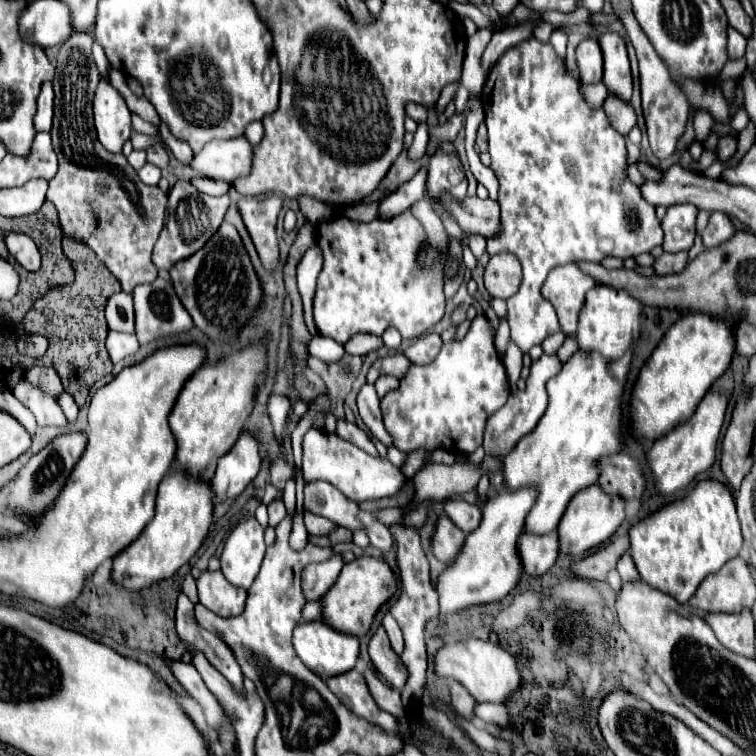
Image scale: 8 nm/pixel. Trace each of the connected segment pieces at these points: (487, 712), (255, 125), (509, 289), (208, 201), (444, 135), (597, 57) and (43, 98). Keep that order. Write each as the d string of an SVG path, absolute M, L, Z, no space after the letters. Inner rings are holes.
M477 702L473 708L473 714L477 720L481 722L491 722L497 724L501 728L507 728L507 724L511 722L507 716L507 708L503 708L501 704L487 704L487 702Z
M251 122L249 126L247 126L247 130L245 130L245 134L243 136L247 136L251 142L249 144L257 144L261 138L263 138L263 124L261 122Z
M499 252L485 268L485 288L493 298L511 298L521 286L521 264L515 254Z
M179 180L167 196L165 230L161 230L161 236L159 236L159 240L155 244L155 250L153 250L155 266L169 270L171 264L175 264L177 260L185 260L191 254L195 254L197 250L201 250L203 244L211 238L217 224L221 224L223 214L229 208L229 204L231 204L229 196L213 198L209 194L203 194L203 192L195 190L189 182ZM209 228L213 228L213 230L209 230Z
M451 116L444 124L429 126L429 142L427 142L427 156L433 156L439 150L439 144L443 142L453 142L463 126L461 116Z
M585 38L577 46L577 64L583 84L597 84L603 78L603 56L597 38Z
M43 84L39 100L37 100L35 130L37 132L51 130L51 118L53 118L53 86L51 84Z

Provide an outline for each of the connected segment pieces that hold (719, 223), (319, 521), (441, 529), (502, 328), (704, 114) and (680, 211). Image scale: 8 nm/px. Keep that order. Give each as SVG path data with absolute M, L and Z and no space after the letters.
M713 212L709 226L703 230L703 244L707 248L713 248L713 246L723 244L725 240L733 238L733 234L735 234L735 228L733 228L729 216L725 216L723 212Z
M305 512L303 520L305 520L305 528L307 528L307 534L309 536L323 536L331 532L336 526L331 520L321 518L321 516L315 516L311 512Z
M443 516L433 536L433 554L437 556L437 560L449 566L457 558L457 552L461 550L463 542L465 542L465 534L457 530L447 516Z
M501 320L501 322L499 322L499 328L497 328L495 348L497 348L497 352L501 352L501 356L505 356L507 346L509 346L509 324L507 324L505 320Z
M697 110L695 116L693 116L693 128L695 128L695 134L699 138L707 138L711 128L713 128L713 118L707 110Z
M693 204L669 206L665 218L661 220L661 228L665 234L661 248L669 254L689 250L695 240L695 218L697 208L693 208Z

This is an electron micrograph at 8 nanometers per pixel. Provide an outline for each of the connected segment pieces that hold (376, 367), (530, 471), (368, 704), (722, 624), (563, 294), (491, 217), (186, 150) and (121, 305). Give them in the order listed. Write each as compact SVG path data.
M395 354L395 356L387 356L387 358L379 358L373 362L369 374L367 374L367 384L375 384L375 380L381 374L391 374L395 378L405 376L407 368L411 366L411 362L403 356L403 354Z
M633 348L617 360L605 360L597 352L577 350L563 370L547 384L549 406L535 430L521 438L507 454L503 476L509 488L537 486L537 504L531 508L525 532L551 532L557 528L569 500L581 490L597 482L599 462L605 456L623 450L621 436L621 402L623 388L631 370Z
M349 670L339 676L327 678L327 686L331 692L357 716L383 726L385 730L397 732L397 718L383 712L371 698L369 688L363 680L363 676L357 670Z
M751 610L739 614L705 614L703 618L727 650L745 658L755 656L755 624Z
M575 264L557 266L549 272L541 286L541 294L553 304L559 326L567 336L573 336L577 330L577 318L581 304L585 302L585 294L597 286L599 284L591 276L585 276Z
M445 196L445 204L461 230L465 234L475 232L481 234L483 238L493 238L501 230L501 218L499 218L499 202L487 198L467 198L463 202L453 200L451 196Z
M161 122L161 140L163 140L163 144L173 152L173 156L175 156L179 162L189 164L189 160L193 158L193 150L187 146L187 142L175 138L175 136L169 132L169 128L167 128L165 122Z
M127 292L113 294L107 300L105 318L107 318L109 330L133 334L135 332L135 316L133 316L133 300L131 300L131 294L127 294Z

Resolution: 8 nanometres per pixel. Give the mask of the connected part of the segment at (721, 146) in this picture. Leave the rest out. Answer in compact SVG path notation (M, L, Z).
M731 136L721 138L719 144L717 144L717 160L719 160L719 162L729 160L729 158L735 154L735 150L737 150L737 142L735 142L735 138L731 138Z

